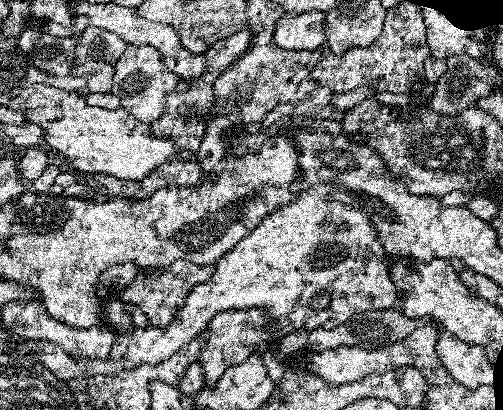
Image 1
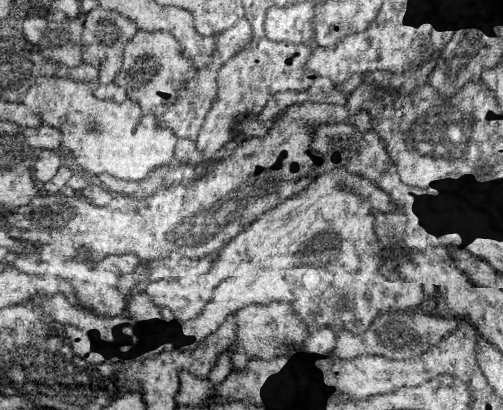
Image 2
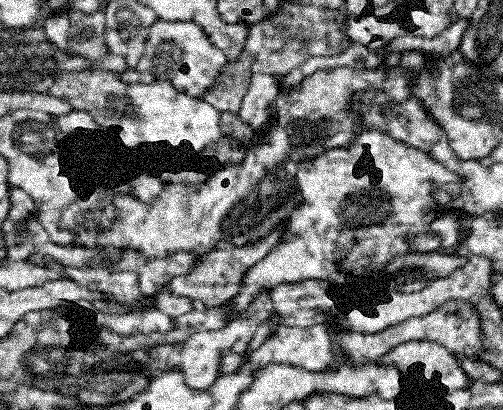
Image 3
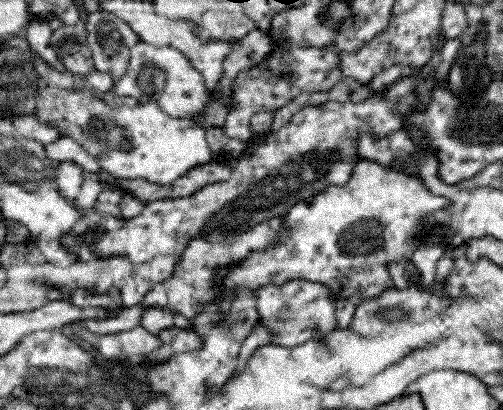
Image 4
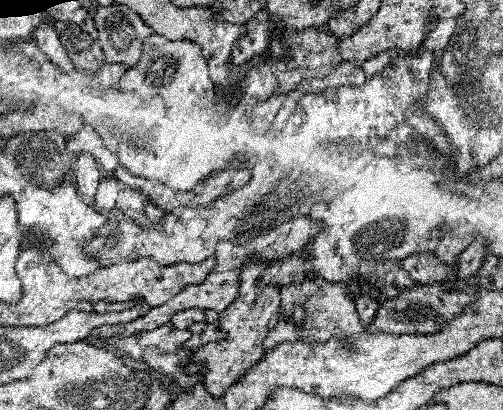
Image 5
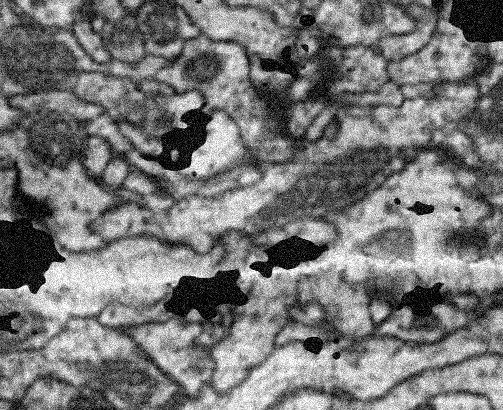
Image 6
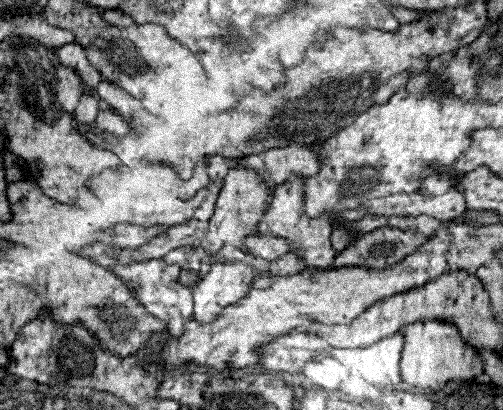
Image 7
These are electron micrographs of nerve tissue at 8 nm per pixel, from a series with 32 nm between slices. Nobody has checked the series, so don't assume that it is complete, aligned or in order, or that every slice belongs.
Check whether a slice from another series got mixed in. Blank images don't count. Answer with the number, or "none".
none

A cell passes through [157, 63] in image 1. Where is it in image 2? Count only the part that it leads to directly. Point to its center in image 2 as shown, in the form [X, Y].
[152, 69]

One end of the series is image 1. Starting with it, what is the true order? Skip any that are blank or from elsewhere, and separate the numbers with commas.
1, 2, 3, 4, 5, 6, 7

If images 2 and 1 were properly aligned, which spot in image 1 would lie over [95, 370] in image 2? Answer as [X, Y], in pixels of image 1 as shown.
[68, 384]

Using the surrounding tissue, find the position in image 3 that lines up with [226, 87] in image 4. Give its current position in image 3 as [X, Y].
[246, 67]

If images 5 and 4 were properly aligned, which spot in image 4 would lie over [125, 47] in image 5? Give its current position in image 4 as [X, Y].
[115, 52]

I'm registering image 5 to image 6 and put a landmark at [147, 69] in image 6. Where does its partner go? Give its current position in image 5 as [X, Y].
[110, 76]

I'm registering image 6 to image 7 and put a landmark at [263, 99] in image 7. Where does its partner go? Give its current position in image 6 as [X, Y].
[286, 173]

